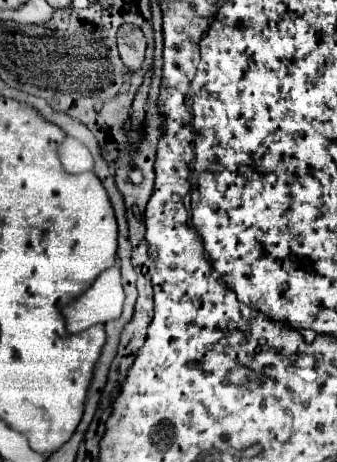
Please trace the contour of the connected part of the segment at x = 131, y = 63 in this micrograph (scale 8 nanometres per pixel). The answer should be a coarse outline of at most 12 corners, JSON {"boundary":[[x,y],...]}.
{"boundary":[[138,26],[118,30],[118,52],[130,70],[144,60],[146,38]]}

